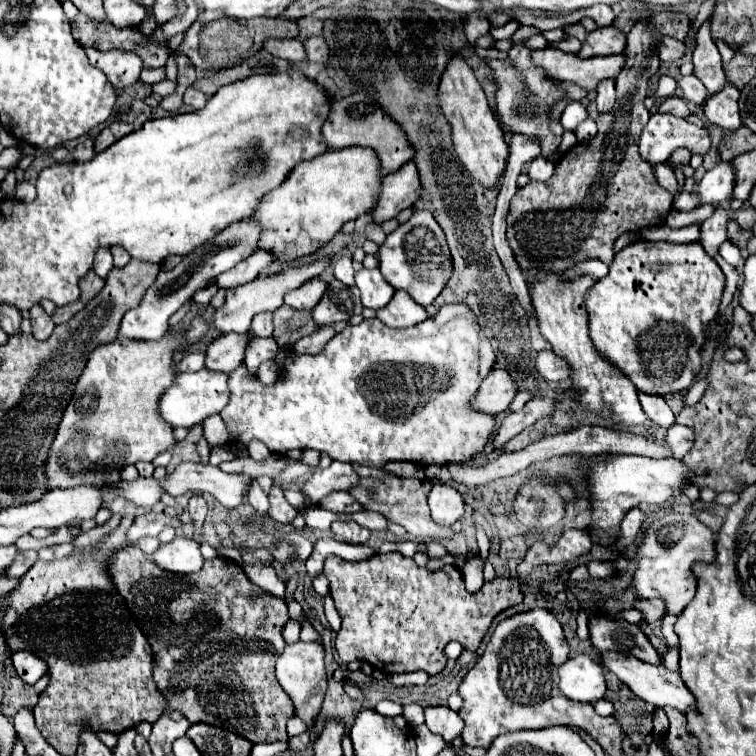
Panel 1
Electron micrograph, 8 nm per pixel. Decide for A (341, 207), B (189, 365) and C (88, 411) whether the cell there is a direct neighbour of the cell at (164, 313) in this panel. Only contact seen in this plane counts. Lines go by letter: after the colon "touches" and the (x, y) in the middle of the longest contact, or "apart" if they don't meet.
A: touches (260, 231)
B: apart
C: touches (144, 339)

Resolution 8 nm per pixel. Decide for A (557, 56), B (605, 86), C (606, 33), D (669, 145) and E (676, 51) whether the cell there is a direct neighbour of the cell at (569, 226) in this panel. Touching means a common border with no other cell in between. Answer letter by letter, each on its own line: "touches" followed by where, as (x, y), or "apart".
A: touches (622, 66)
B: touches (615, 98)
C: touches (626, 44)
D: touches (638, 142)
E: touches (661, 41)

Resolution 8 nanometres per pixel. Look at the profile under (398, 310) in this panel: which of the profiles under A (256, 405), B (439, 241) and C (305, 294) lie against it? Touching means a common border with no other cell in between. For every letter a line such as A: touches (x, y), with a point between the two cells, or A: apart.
A: touches (402, 327)
B: touches (410, 296)
C: apart

